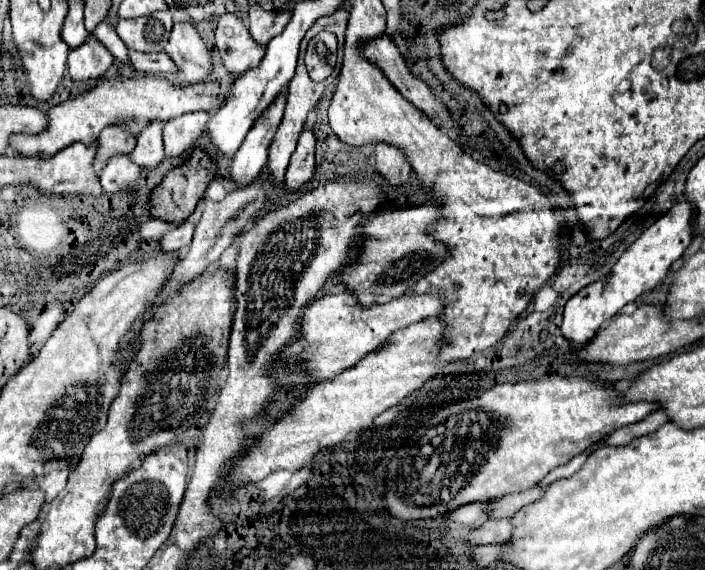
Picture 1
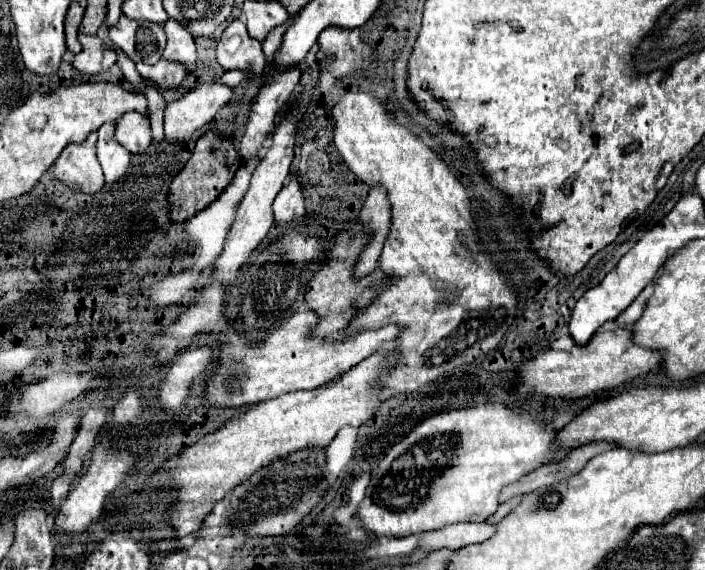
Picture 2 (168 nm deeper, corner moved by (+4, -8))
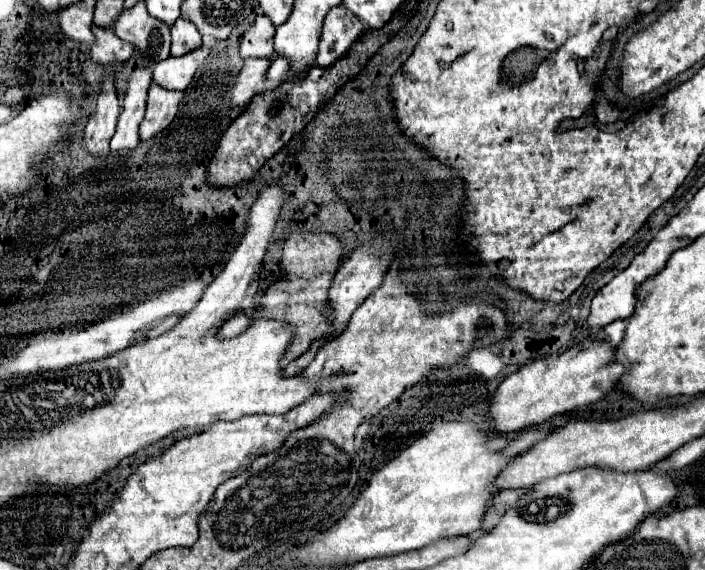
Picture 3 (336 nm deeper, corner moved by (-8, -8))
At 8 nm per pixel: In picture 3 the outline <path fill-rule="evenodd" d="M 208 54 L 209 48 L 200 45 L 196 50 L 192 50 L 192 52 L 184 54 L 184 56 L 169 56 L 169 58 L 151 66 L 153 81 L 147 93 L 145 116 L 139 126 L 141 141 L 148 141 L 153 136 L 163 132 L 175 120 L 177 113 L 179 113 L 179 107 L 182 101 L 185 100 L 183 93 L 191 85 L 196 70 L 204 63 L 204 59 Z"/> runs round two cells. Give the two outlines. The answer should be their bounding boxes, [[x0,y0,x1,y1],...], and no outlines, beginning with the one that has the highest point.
[[151,45,209,91],[139,84,185,141]]

